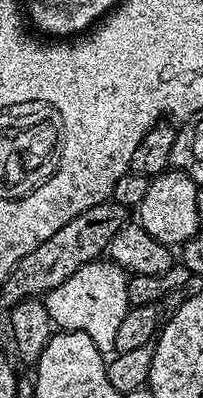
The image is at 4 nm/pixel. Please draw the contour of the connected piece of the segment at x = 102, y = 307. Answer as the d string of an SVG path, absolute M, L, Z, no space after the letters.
M111 260L88 262L74 276L70 276L56 290L51 290L43 299L43 304L50 312L57 327L77 330L94 340L101 348L115 347L118 328L122 324L120 314L120 277L129 280L123 268Z

